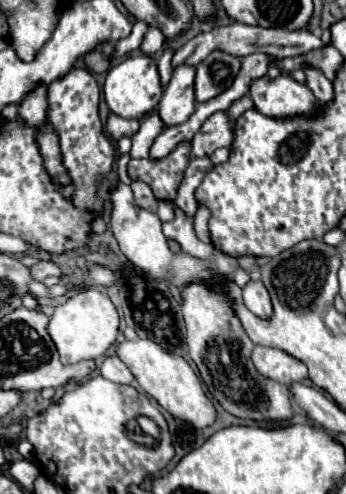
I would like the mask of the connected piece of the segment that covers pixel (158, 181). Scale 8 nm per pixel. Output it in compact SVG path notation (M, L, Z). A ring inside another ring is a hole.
M191 142L179 143L163 159L133 159L129 163L129 177L147 183L159 201L173 201L190 162Z

